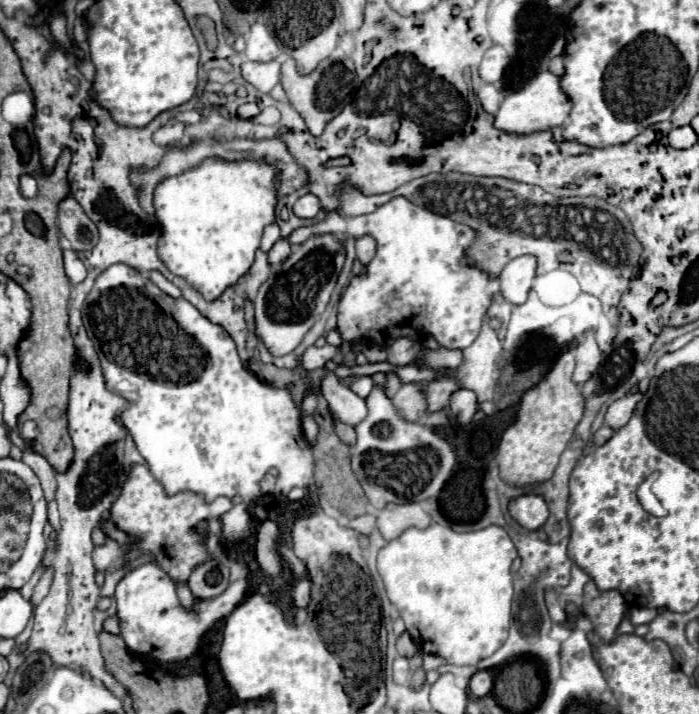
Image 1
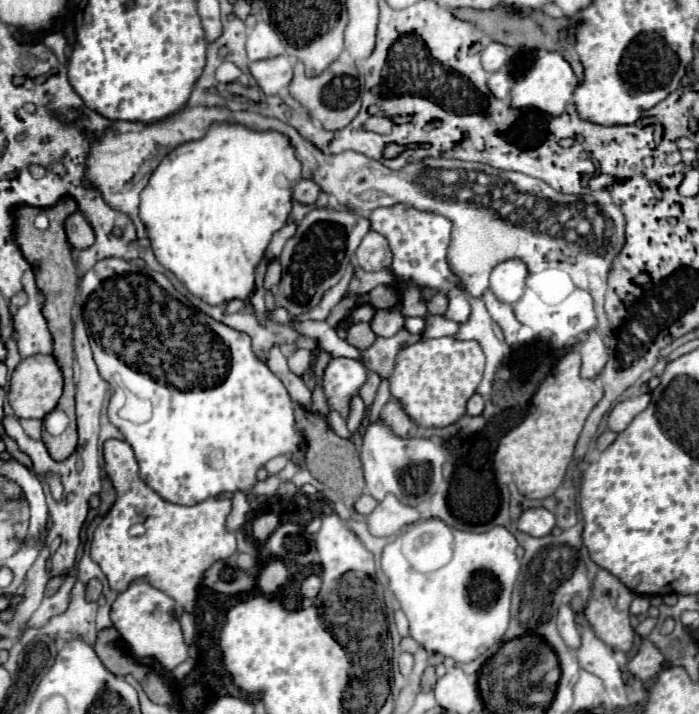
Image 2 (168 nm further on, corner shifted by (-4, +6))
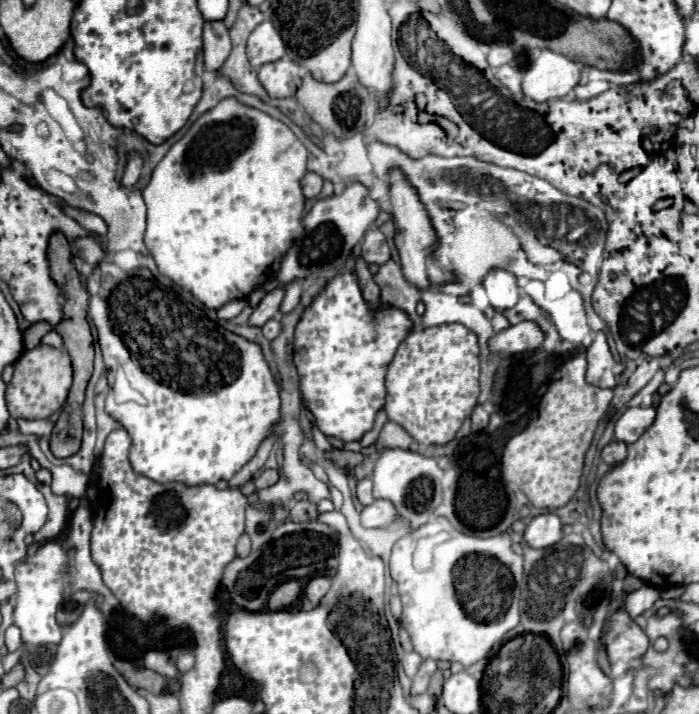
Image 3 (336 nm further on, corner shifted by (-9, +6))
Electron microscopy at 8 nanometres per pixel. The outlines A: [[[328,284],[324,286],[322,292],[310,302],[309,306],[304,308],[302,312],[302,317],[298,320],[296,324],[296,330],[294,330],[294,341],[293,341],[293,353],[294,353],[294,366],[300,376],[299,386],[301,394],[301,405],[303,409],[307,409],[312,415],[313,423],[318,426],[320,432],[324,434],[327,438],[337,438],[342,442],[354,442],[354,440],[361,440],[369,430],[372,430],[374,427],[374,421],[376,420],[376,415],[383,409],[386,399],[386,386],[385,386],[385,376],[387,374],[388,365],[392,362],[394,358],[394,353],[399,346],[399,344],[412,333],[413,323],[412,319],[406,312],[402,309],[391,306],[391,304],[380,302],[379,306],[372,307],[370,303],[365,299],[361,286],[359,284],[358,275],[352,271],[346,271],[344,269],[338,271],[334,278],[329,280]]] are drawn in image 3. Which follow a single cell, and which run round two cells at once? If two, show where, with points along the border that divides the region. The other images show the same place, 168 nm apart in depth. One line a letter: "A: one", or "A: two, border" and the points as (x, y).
A: one

